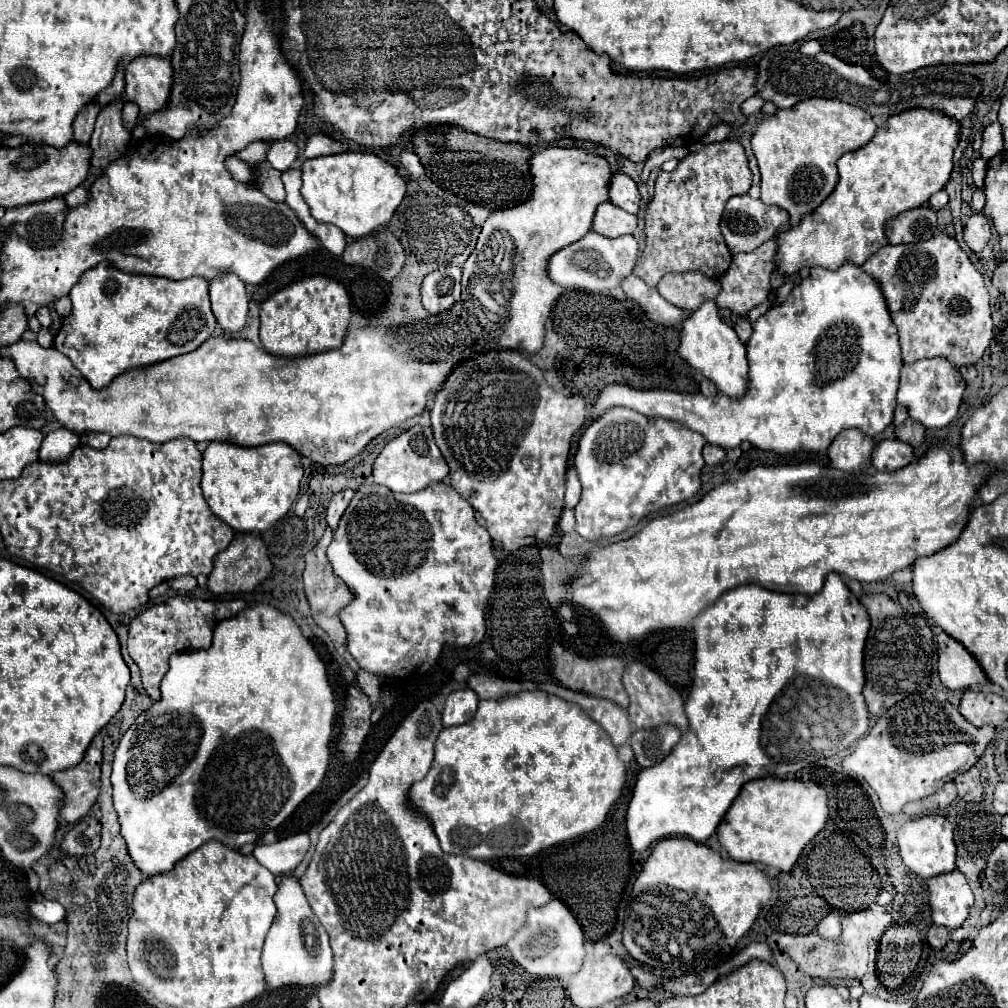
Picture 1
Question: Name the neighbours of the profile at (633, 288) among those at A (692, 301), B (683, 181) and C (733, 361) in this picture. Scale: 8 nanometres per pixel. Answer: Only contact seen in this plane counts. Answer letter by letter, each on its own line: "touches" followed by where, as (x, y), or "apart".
A: touches (669, 301)
B: touches (643, 280)
C: touches (685, 320)

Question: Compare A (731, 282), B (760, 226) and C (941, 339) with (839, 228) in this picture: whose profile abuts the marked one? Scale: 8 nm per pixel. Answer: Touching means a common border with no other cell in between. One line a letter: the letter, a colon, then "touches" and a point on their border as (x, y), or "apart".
A: touches (775, 253)
B: touches (781, 230)
C: touches (874, 253)

